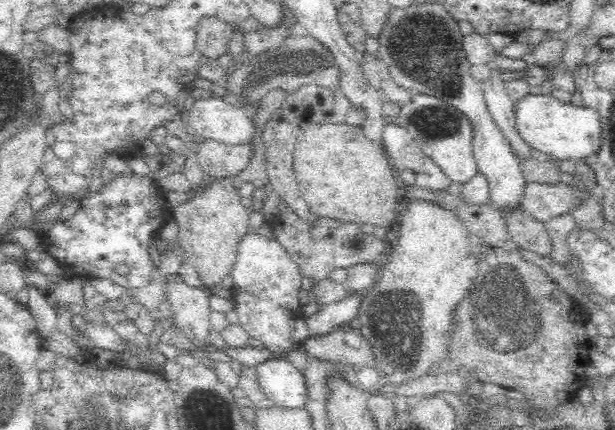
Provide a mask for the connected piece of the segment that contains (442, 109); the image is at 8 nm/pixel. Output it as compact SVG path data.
M413 94L411 103L396 113L382 117L383 126L395 124L407 130L423 153L439 166L454 184L463 185L475 179L478 165L474 158L474 128L467 116L442 99L423 94Z

